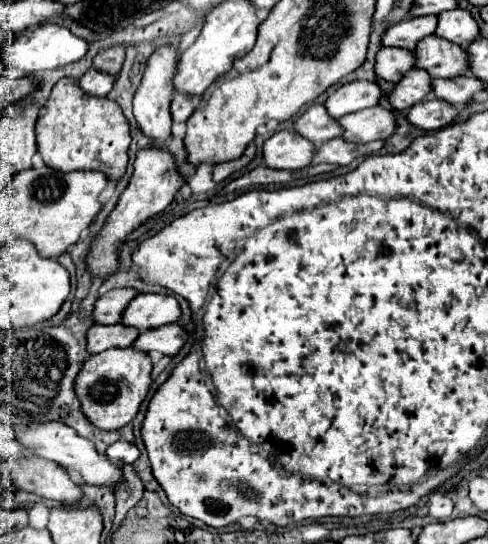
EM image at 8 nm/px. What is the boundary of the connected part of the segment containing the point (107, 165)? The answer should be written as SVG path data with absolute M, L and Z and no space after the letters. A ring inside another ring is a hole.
M62 78L46 102L36 122L36 142L46 166L58 172L100 170L108 180L118 182L128 164L130 128L120 106L108 98L94 98L78 88L72 78Z

